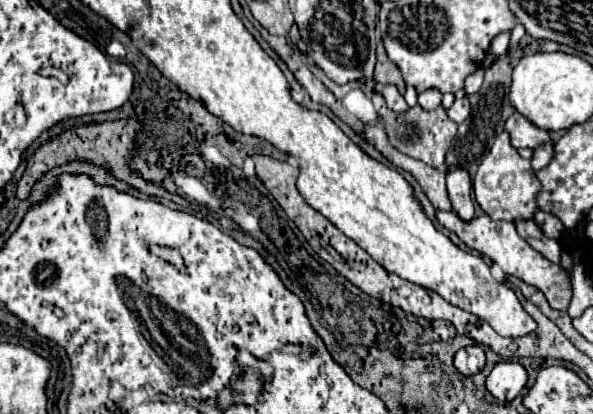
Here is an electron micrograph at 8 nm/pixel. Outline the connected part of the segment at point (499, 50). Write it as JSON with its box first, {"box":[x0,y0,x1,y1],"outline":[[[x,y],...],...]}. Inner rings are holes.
{"box":[490,31,510,55],"outline":[[[510,31],[500,33],[500,35],[498,35],[498,37],[492,41],[490,53],[494,53],[494,55],[502,55],[502,53],[508,49],[508,45],[510,45]]]}

